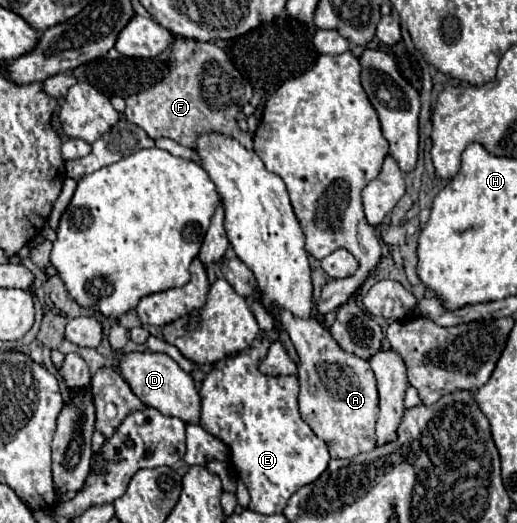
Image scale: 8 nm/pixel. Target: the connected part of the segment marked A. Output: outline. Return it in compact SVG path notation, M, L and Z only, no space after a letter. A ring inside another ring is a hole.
M281 311L285 331L299 353L299 413L303 421L323 439L333 459L351 459L375 447L375 421L379 415L379 395L375 375L367 361L345 353L331 333L317 319L299 319L289 311Z

